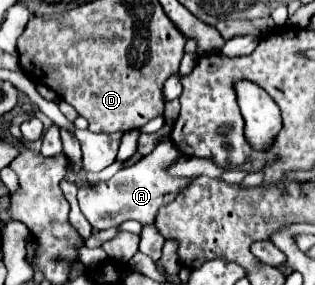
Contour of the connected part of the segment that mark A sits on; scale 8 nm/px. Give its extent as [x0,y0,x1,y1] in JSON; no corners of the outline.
[78,140,192,231]

